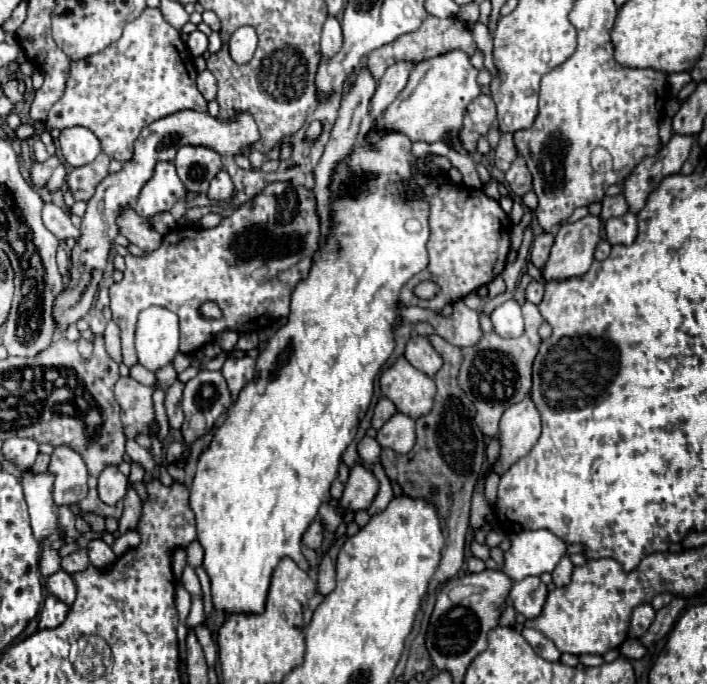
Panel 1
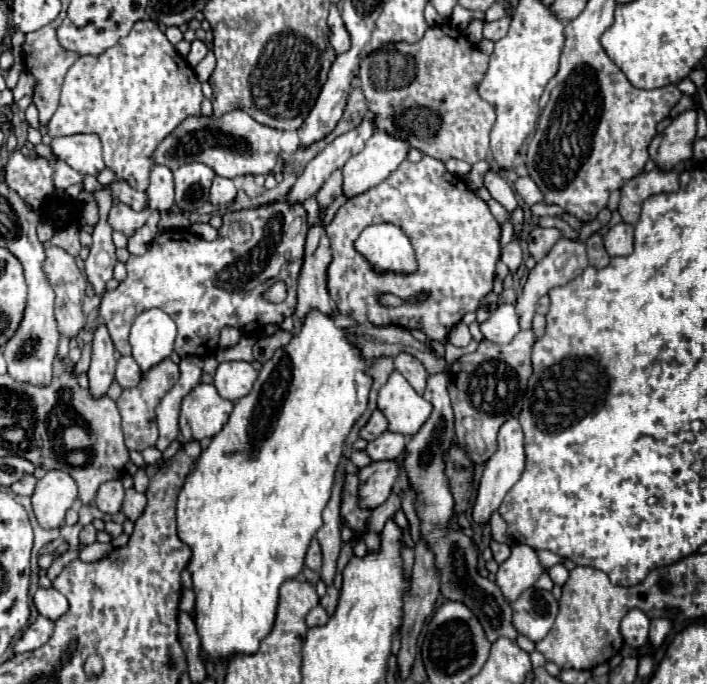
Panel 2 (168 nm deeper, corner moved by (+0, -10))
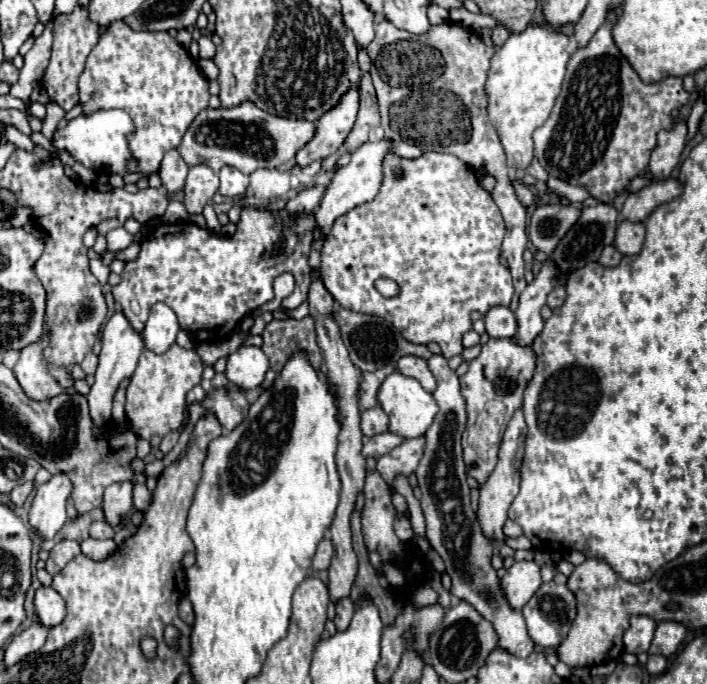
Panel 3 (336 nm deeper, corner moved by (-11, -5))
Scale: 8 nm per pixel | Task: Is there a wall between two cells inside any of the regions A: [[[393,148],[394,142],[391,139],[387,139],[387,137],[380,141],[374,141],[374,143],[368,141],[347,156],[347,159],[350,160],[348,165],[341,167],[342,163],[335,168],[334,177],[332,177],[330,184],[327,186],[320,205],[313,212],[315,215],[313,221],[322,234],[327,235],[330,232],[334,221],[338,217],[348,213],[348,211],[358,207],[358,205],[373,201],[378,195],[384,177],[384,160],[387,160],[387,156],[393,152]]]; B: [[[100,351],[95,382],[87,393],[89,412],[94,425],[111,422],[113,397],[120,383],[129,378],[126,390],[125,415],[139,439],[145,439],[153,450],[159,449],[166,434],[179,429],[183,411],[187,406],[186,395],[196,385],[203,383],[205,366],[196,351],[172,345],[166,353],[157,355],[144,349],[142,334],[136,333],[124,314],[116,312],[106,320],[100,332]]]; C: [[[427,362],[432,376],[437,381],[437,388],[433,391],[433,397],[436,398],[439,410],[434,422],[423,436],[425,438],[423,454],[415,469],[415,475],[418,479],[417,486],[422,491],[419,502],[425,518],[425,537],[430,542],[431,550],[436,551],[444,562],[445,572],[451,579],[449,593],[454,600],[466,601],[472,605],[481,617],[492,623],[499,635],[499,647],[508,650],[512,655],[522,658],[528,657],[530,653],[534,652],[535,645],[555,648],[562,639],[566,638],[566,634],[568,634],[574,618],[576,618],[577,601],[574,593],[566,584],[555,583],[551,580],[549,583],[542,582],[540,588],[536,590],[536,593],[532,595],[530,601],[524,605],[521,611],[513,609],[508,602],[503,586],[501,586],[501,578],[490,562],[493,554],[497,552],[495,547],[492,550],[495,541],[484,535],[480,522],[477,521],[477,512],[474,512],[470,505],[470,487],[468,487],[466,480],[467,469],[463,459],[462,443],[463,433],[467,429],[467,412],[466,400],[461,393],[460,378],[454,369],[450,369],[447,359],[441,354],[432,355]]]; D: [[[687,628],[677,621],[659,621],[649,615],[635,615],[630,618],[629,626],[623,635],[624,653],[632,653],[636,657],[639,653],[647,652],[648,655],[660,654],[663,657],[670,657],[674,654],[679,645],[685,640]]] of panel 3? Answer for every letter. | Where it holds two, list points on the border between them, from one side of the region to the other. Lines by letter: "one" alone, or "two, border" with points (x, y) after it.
A: one
B: two, border (144, 349), (140, 353), (135, 369), (129, 378)
C: two, border (521, 611), (527, 634), (535, 644)
D: two, border (657, 622), (652, 637), (647, 651)

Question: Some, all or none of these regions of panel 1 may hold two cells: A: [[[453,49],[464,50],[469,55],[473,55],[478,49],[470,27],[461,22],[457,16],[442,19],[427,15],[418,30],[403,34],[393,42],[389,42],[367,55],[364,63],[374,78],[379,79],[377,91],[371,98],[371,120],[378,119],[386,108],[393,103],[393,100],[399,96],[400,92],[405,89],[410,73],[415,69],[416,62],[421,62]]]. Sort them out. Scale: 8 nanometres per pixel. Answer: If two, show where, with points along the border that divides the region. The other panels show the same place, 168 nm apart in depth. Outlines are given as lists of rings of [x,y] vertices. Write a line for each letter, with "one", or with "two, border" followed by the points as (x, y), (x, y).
A: two, border (415, 63), (412, 60), (406, 59), (395, 61), (384, 71), (380, 79)

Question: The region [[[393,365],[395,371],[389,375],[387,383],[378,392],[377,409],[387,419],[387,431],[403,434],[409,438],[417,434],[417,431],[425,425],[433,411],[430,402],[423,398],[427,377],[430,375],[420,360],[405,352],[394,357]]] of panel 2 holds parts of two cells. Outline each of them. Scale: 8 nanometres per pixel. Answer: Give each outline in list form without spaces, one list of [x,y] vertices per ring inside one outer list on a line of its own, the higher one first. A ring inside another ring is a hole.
[[[403,352],[394,357],[393,365],[405,380],[411,384],[417,394],[423,395],[427,384],[427,377],[430,376],[428,370],[425,370],[420,360],[417,360],[411,354]]]
[[[395,370],[378,392],[377,409],[387,419],[387,431],[409,438],[425,425],[433,406]]]

